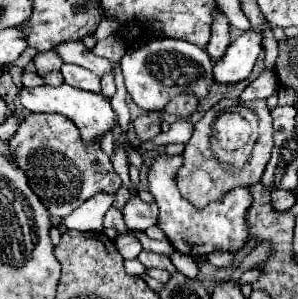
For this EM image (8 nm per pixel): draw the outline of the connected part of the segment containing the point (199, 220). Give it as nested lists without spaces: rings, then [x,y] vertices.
[[[162,154],[154,160],[150,166],[148,182],[150,182],[150,192],[160,208],[158,216],[158,226],[164,230],[166,238],[172,242],[172,246],[188,254],[192,258],[206,256],[216,250],[226,250],[226,252],[236,252],[242,248],[242,244],[248,242],[248,232],[246,232],[246,220],[244,214],[250,208],[250,192],[248,188],[236,188],[228,192],[220,202],[212,202],[204,210],[196,210],[188,200],[184,200],[176,188],[174,174],[182,166],[182,156],[168,156]]]

